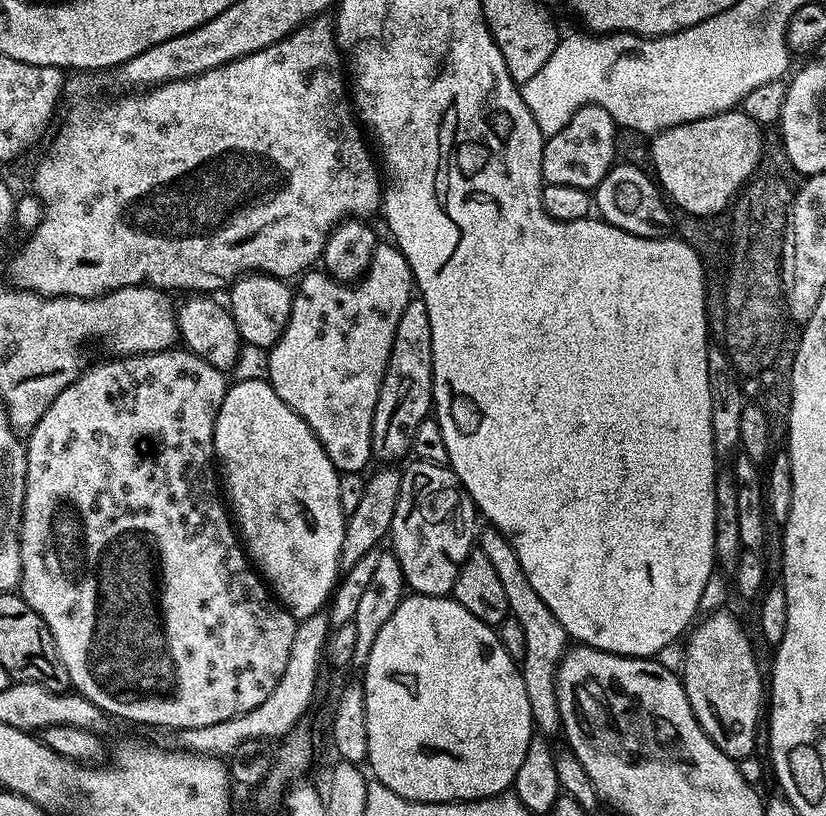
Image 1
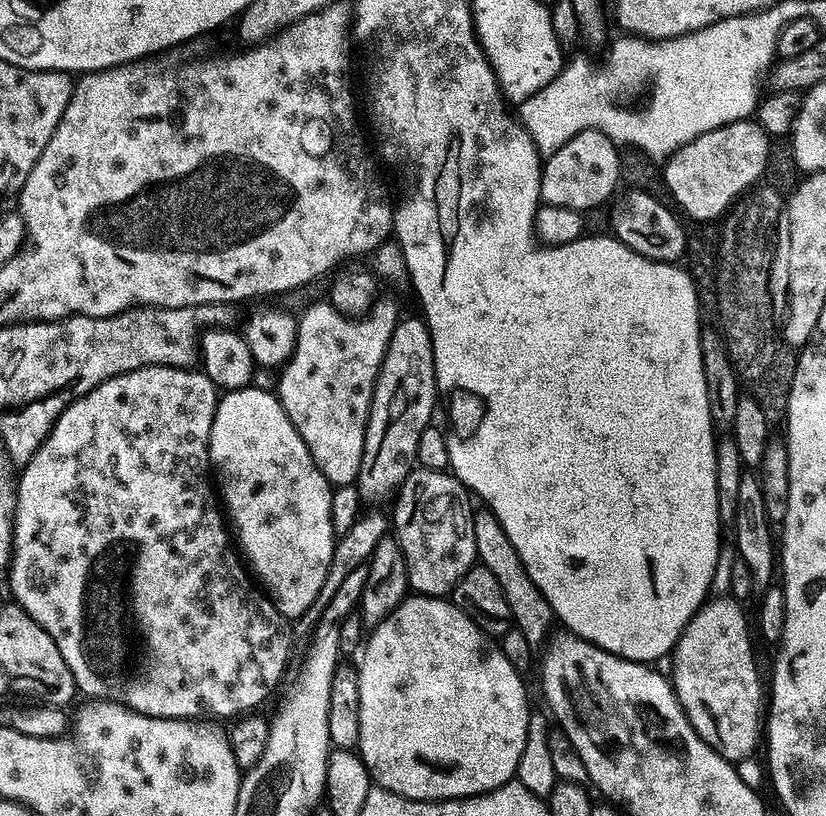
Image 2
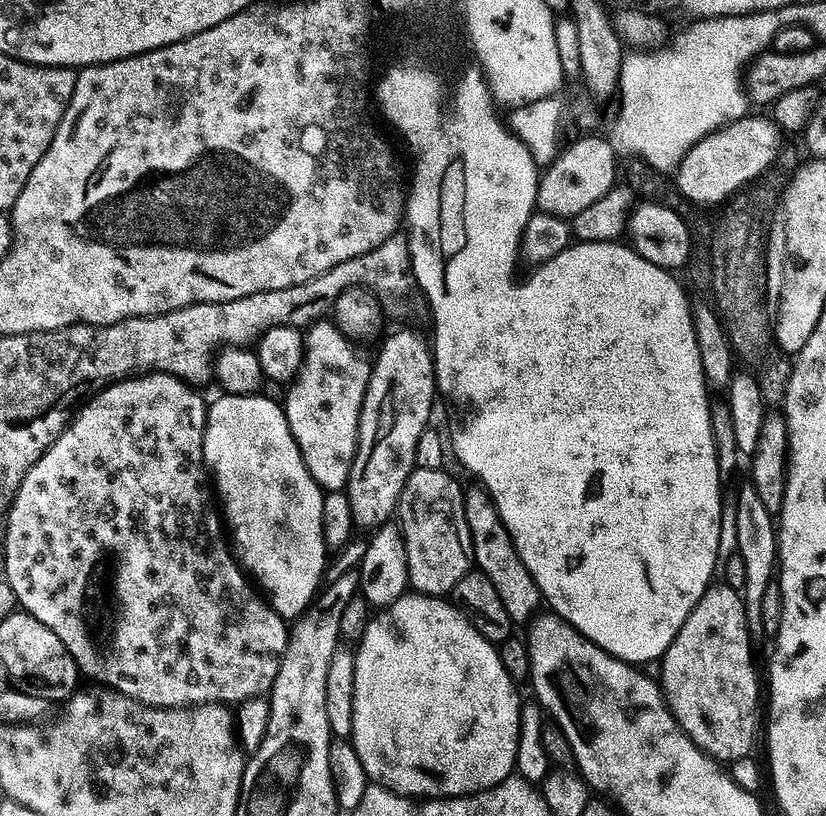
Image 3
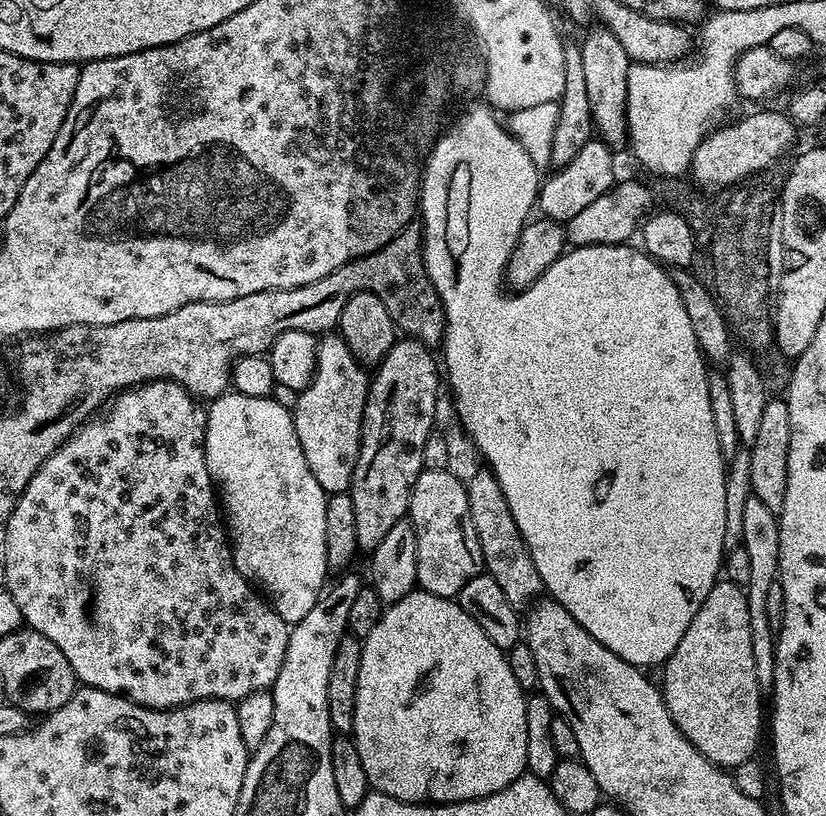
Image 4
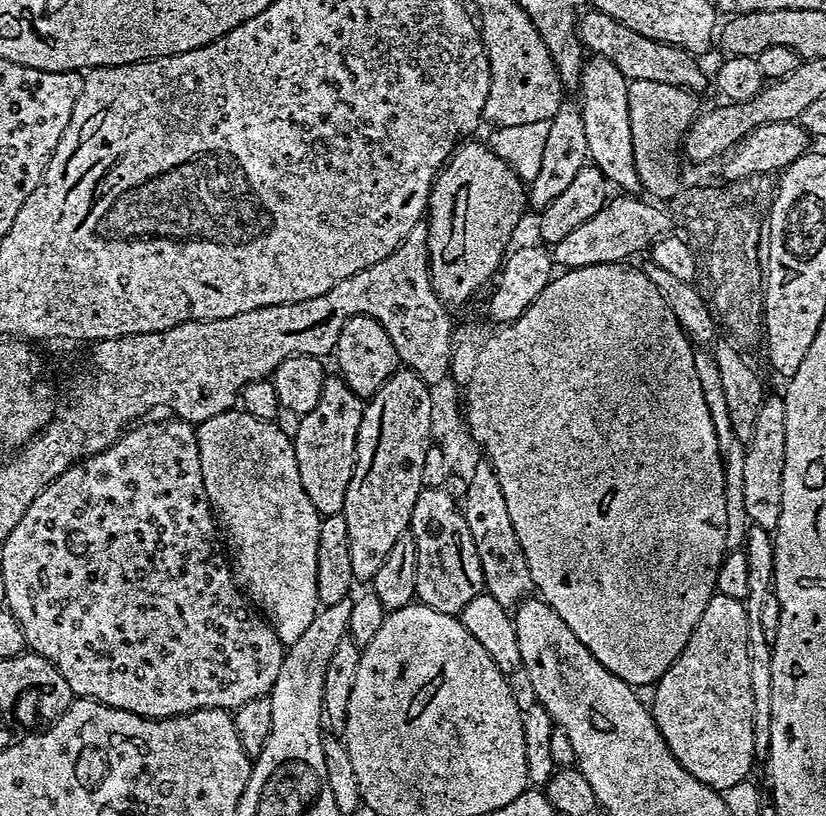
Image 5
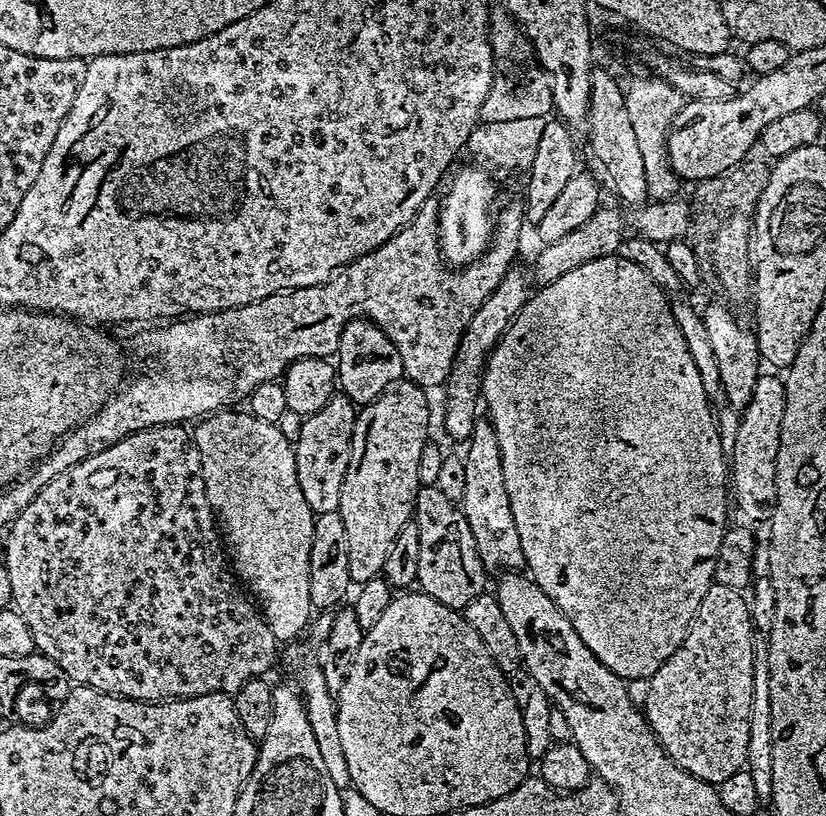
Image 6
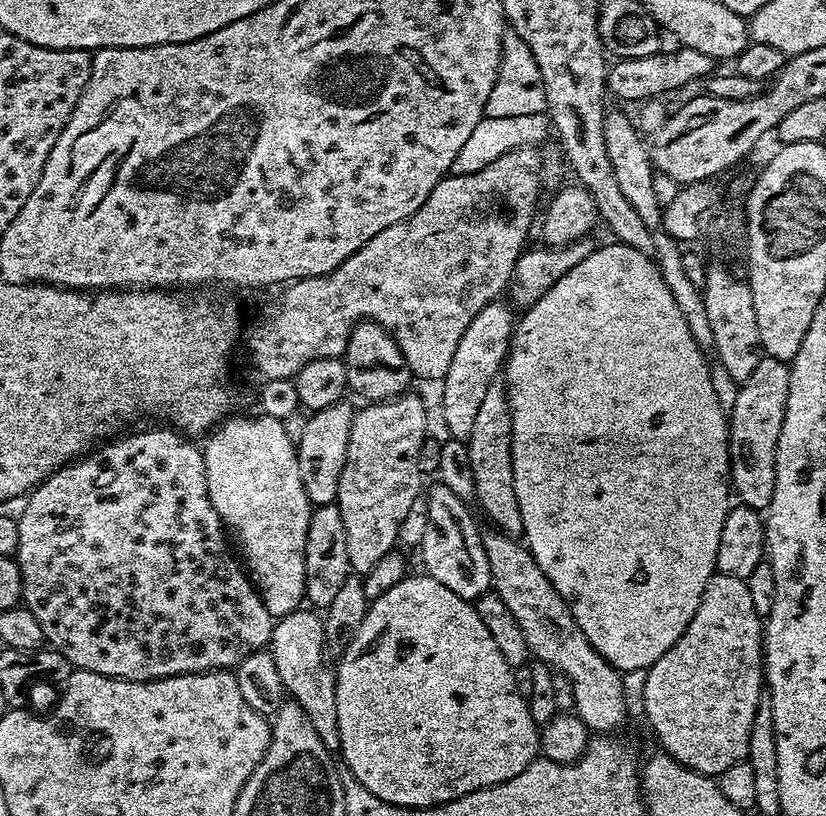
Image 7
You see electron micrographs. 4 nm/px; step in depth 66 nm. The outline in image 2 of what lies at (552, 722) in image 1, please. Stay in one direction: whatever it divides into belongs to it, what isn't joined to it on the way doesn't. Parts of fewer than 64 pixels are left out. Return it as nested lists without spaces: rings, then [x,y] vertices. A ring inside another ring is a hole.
[[[487,510],[477,511],[472,517],[472,525],[476,559],[486,566],[486,570],[490,570],[490,574],[494,574],[494,578],[498,578],[498,586],[502,586],[502,594],[506,594],[506,606],[510,606],[512,624],[518,630],[522,630],[528,645],[538,646],[540,643],[543,645],[553,631],[552,607],[546,602],[538,586],[534,586],[530,574],[526,574],[526,566],[522,566],[518,550],[514,550],[510,538],[506,538],[506,530],[502,530],[494,513]]]

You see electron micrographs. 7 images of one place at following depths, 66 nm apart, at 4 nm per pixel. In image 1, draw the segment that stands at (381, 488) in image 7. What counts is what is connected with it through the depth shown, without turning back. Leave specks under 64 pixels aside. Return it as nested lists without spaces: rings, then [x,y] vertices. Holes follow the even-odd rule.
[[[416,298],[409,303],[408,311],[404,313],[400,321],[400,329],[396,331],[396,340],[392,344],[392,357],[388,360],[388,369],[384,372],[384,385],[380,387],[380,400],[376,404],[376,413],[372,419],[372,455],[378,461],[388,460],[384,462],[396,462],[399,456],[408,456],[410,452],[410,438],[415,436],[416,427],[423,420],[429,419],[430,413],[434,408],[434,389],[432,387],[432,339],[430,338],[430,326],[428,325],[428,315],[426,314],[426,306],[423,300]]]

